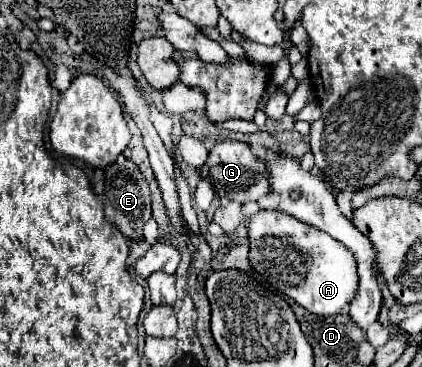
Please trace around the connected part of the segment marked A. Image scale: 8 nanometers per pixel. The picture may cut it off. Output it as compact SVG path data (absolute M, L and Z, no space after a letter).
M259 210L247 218L245 226L251 268L279 292L317 316L333 316L351 302L357 290L357 262L343 244L277 210Z

